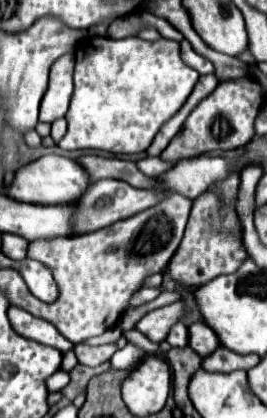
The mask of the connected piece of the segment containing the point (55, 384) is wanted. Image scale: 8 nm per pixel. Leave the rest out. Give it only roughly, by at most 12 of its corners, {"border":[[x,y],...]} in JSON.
{"border":[[65,370],[47,380],[49,392],[59,392],[69,384]]}

